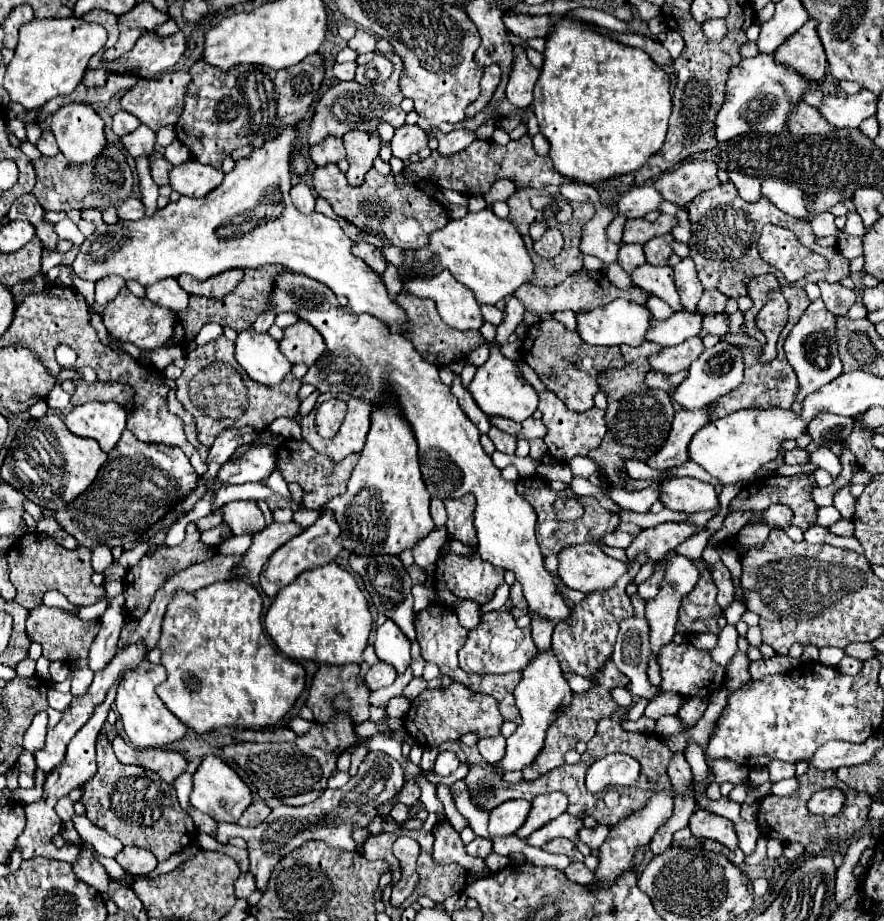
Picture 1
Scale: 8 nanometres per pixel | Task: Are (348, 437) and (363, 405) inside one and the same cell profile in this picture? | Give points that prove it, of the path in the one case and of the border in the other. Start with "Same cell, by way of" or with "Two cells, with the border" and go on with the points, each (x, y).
Same cell, by way of (355, 424)

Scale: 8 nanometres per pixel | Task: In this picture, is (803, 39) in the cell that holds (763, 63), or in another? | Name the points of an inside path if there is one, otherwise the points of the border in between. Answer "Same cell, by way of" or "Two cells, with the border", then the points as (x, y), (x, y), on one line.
Two cells, with the border (773, 54), (776, 62), (793, 68), (802, 76), (808, 78), (808, 80), (816, 81), (819, 85)

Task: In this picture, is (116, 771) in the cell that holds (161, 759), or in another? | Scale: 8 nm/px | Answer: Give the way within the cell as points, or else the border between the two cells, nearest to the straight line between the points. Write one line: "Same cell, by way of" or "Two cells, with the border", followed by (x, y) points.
Two cells, with the border (111, 741), (116, 758), (122, 764), (141, 766), (142, 768), (153, 770), (166, 784), (173, 787)

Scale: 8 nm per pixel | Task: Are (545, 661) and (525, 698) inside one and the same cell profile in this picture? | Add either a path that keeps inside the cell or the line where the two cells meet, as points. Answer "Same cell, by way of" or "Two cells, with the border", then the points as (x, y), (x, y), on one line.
Same cell, by way of (537, 681)

